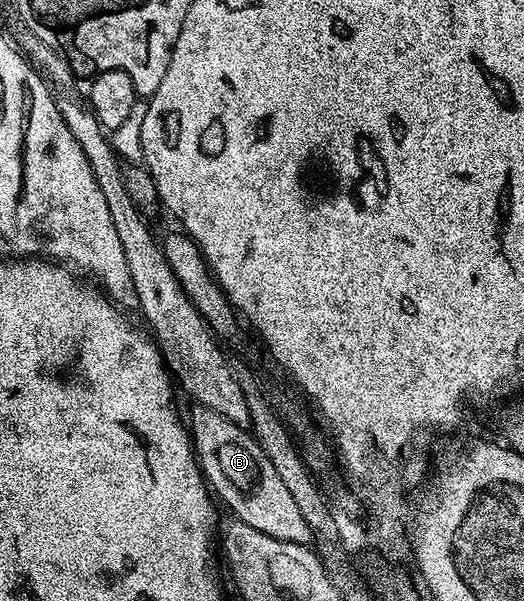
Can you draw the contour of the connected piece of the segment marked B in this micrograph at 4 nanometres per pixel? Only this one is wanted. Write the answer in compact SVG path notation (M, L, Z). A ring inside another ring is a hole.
M196 403L189 407L183 413L183 424L189 430L189 439L193 443L201 475L215 494L216 500L222 506L225 504L236 520L247 523L247 527L255 527L255 531L263 535L271 535L287 543L312 546L314 534L311 527L300 515L294 496L279 479L274 464L267 459L253 433L209 407Z

